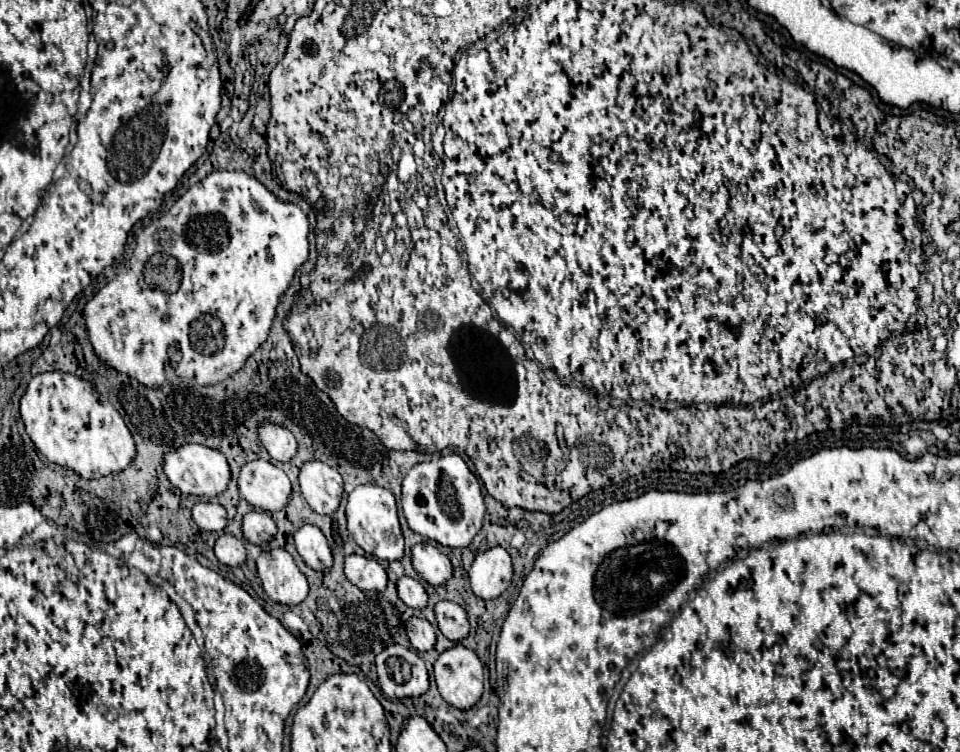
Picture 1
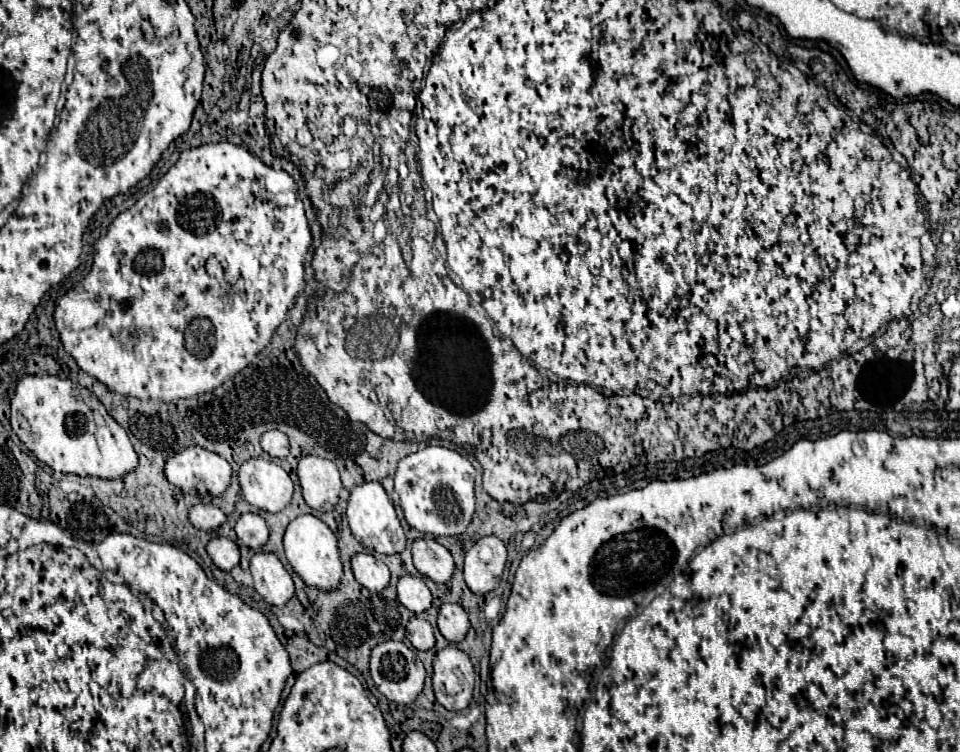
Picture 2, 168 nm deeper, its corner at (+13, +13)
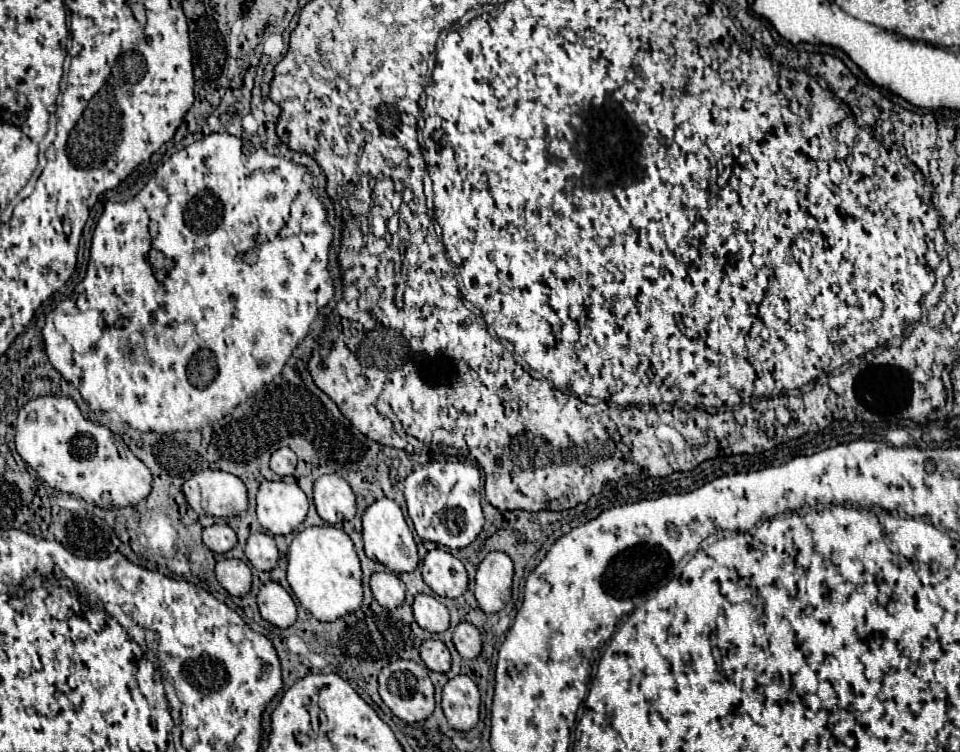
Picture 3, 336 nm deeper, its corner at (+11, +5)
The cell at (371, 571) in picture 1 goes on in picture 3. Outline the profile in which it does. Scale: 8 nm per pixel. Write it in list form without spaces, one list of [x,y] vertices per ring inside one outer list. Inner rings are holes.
[[[377,572],[377,574],[373,574],[371,590],[373,590],[375,600],[387,610],[395,610],[405,602],[405,592],[407,592],[405,584],[393,572]]]

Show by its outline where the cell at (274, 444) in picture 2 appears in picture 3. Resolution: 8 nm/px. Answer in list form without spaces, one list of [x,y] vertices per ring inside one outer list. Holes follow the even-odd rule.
[[[281,448],[271,456],[271,470],[277,476],[291,476],[297,466],[297,456],[289,448]]]

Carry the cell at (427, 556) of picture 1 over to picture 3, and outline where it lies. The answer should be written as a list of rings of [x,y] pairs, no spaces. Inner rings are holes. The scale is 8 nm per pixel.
[[[431,550],[423,560],[425,584],[443,598],[459,598],[467,590],[467,570],[461,560],[445,550]]]

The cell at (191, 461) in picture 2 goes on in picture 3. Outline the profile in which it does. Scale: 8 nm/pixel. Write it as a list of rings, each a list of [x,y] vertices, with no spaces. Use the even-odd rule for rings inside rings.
[[[203,470],[191,476],[183,486],[189,506],[197,514],[231,518],[247,510],[247,488],[233,474],[221,470]]]

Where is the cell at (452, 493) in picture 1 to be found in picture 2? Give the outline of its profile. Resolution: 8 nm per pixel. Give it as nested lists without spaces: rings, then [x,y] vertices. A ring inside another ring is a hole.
[[[427,446],[415,454],[405,456],[399,462],[397,472],[395,472],[395,492],[399,494],[399,506],[403,508],[407,524],[417,528],[423,534],[433,534],[433,536],[463,534],[473,518],[473,512],[475,512],[473,480],[475,480],[473,464],[455,450],[449,450],[443,446]]]

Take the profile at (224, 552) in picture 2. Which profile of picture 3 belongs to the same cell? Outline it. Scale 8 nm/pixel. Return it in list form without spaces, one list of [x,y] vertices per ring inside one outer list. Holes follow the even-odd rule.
[[[221,560],[215,566],[217,582],[231,596],[245,596],[251,590],[251,570],[241,560]]]

